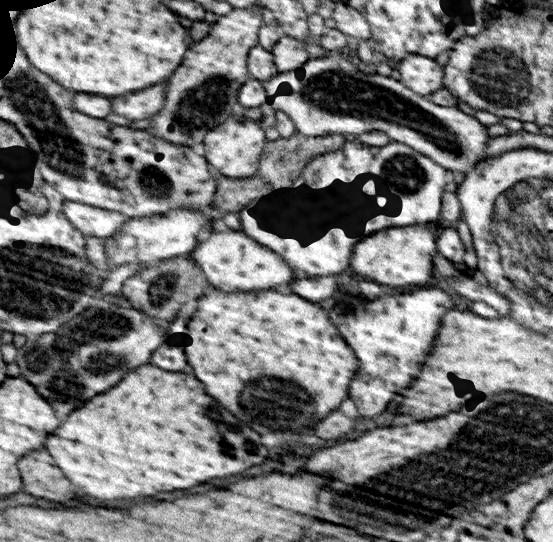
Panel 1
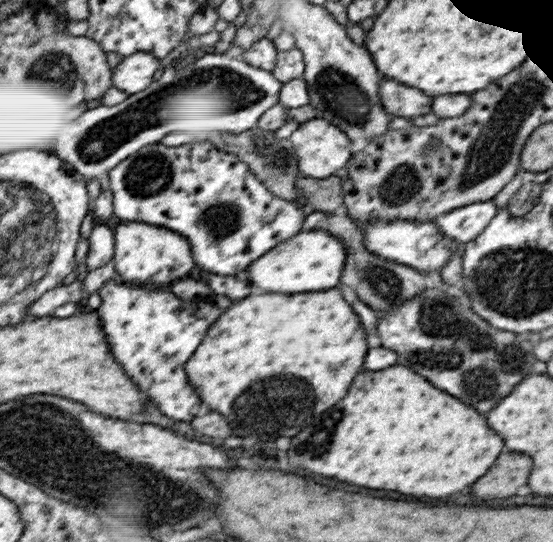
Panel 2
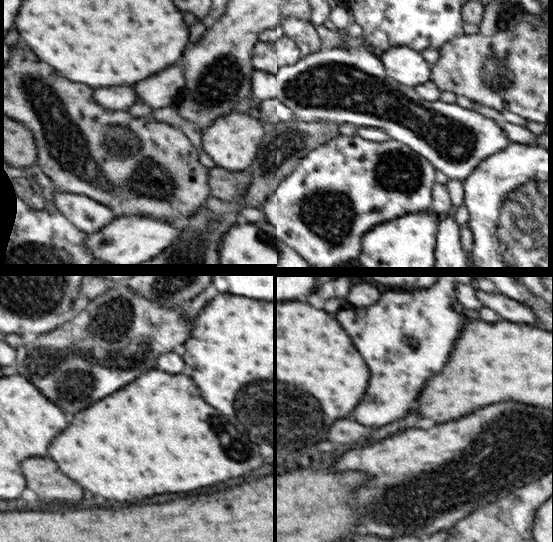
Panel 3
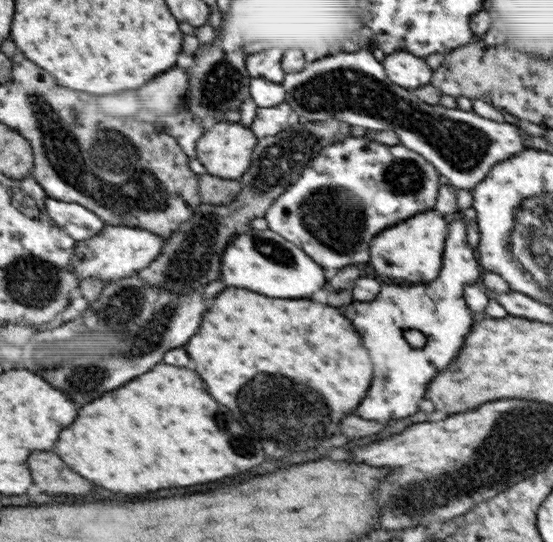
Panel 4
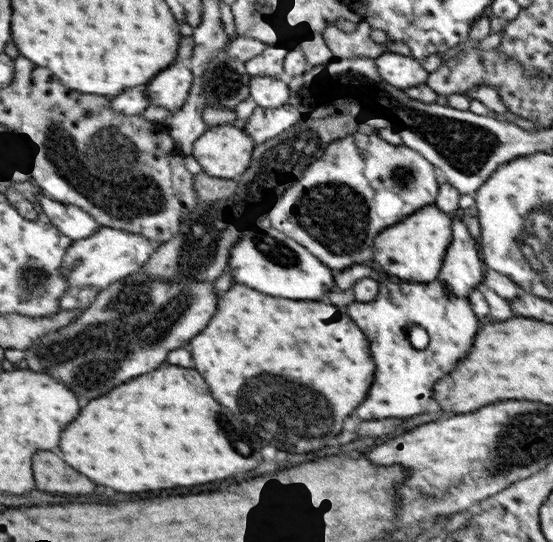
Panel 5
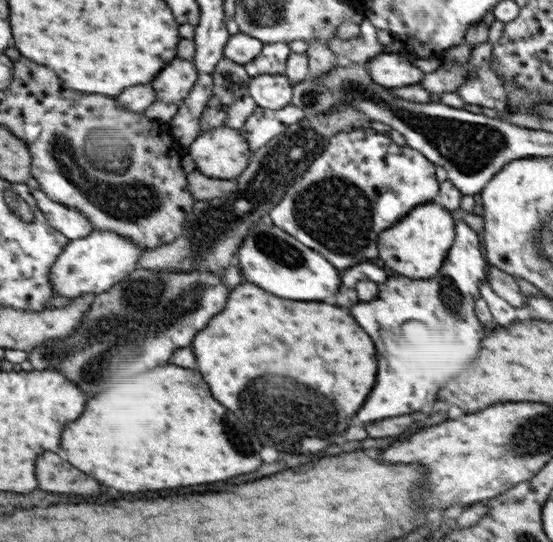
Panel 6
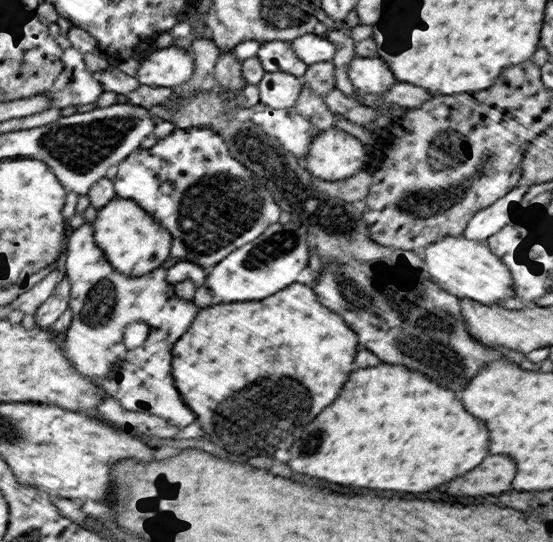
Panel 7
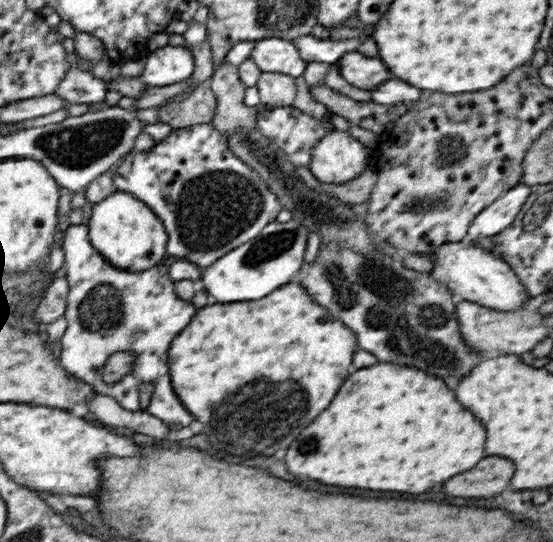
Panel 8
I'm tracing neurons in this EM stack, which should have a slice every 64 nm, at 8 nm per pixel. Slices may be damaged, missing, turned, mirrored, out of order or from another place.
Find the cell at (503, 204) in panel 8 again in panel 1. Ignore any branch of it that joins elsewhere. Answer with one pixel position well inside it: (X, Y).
(92, 222)

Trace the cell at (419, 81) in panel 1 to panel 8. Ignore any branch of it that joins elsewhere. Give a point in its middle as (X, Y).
(170, 65)

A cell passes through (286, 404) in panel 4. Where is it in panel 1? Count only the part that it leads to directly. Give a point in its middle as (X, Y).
(275, 360)

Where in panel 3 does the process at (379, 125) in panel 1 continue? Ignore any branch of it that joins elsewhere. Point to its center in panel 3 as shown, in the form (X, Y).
(347, 86)

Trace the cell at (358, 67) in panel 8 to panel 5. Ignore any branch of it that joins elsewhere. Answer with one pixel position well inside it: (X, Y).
(171, 90)

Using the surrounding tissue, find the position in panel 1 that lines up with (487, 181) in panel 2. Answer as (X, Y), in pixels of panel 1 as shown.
(65, 181)

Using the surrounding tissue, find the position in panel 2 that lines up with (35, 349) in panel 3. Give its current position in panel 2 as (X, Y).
(513, 344)

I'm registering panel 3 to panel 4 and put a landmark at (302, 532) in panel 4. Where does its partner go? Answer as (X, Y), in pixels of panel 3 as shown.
(301, 537)

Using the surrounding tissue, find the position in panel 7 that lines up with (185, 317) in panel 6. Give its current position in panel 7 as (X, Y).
(367, 317)

